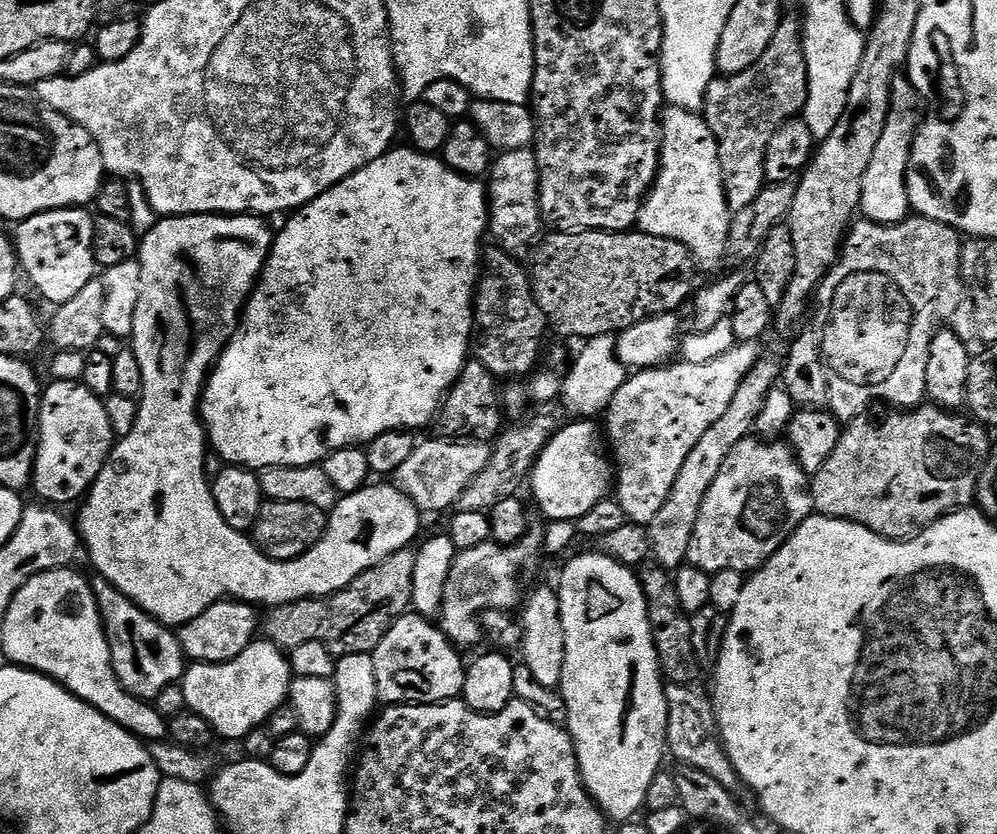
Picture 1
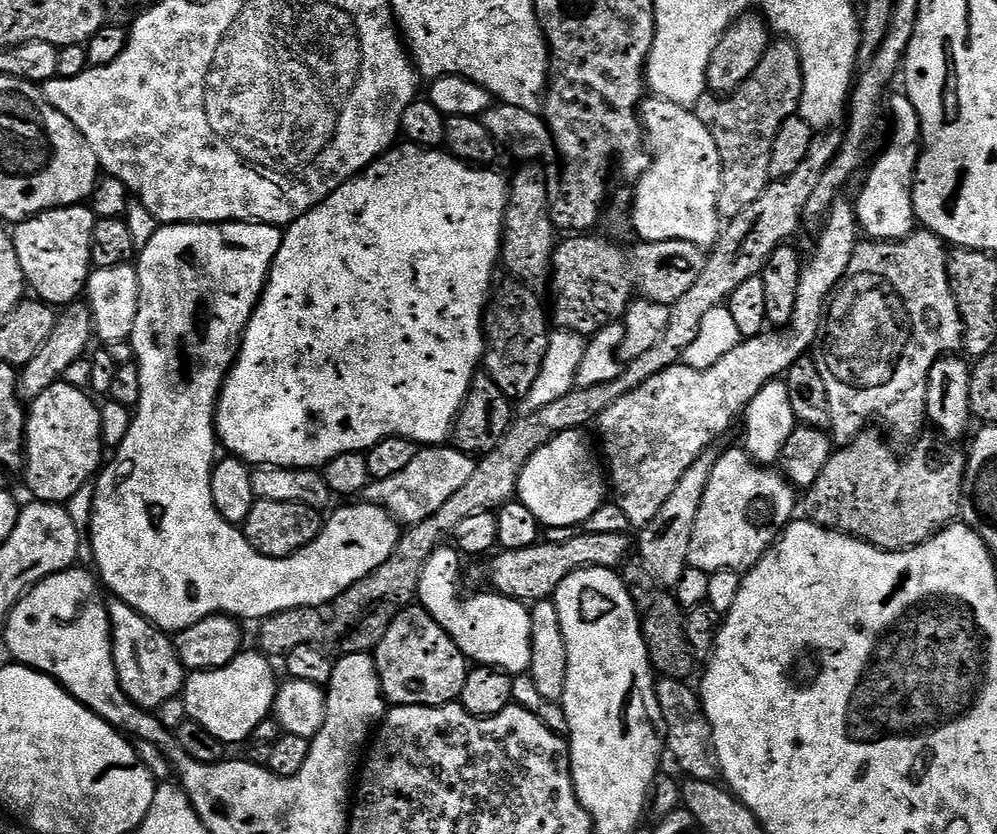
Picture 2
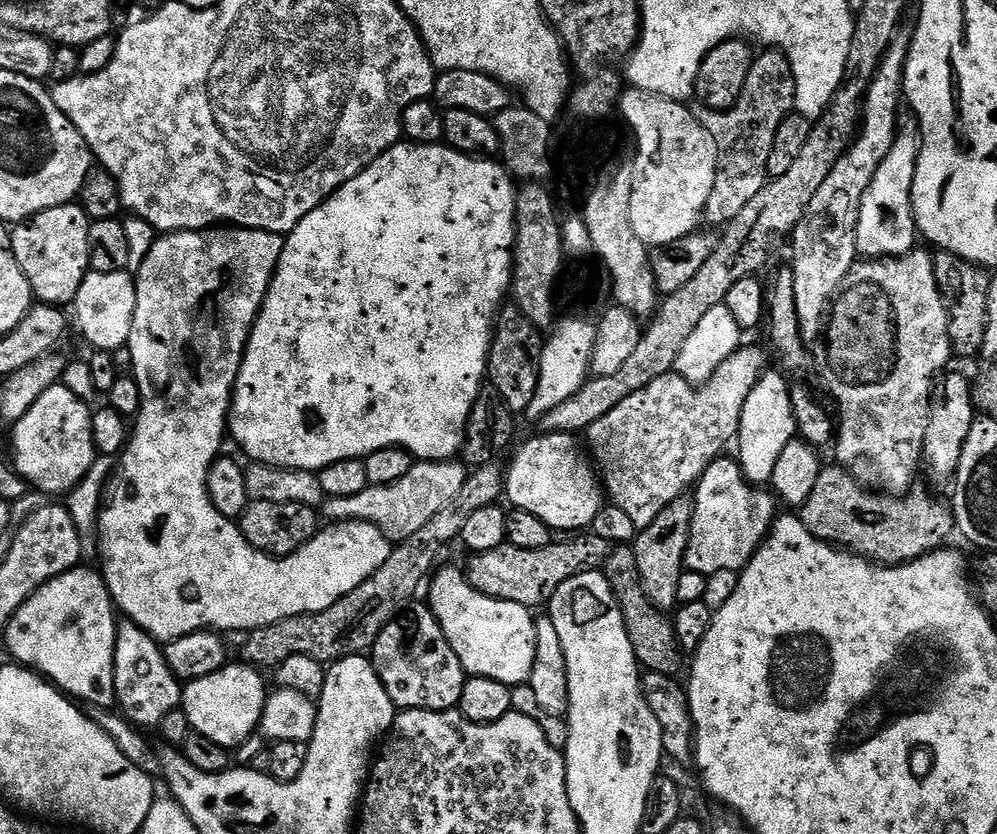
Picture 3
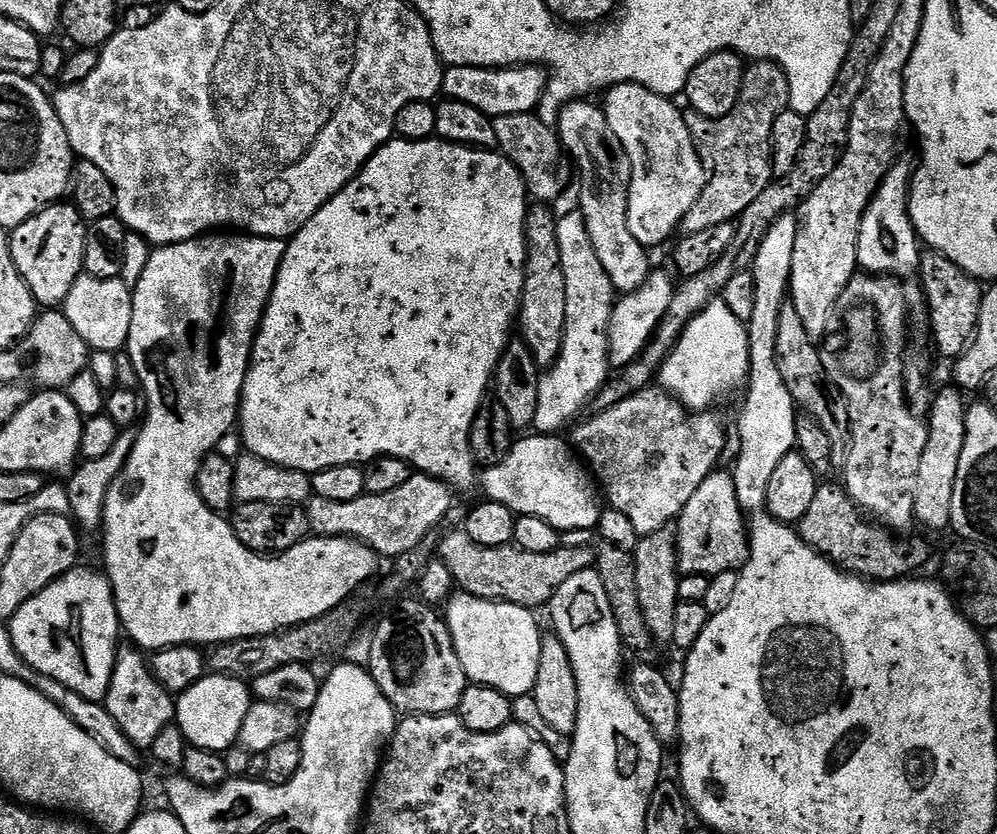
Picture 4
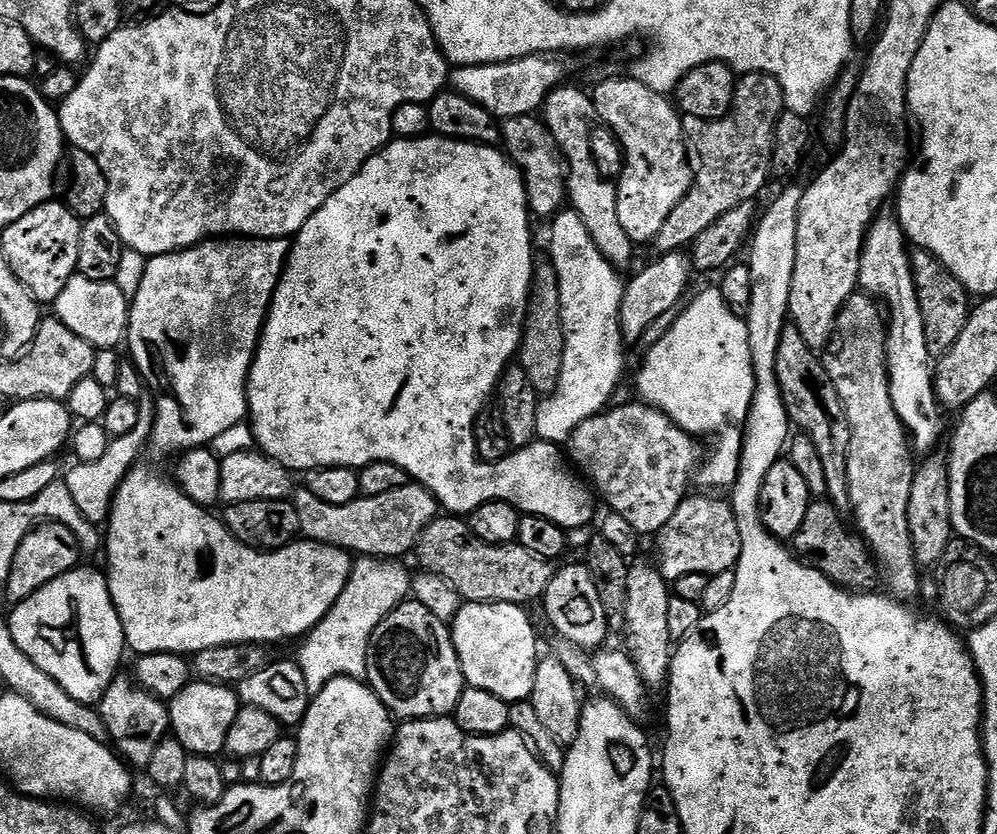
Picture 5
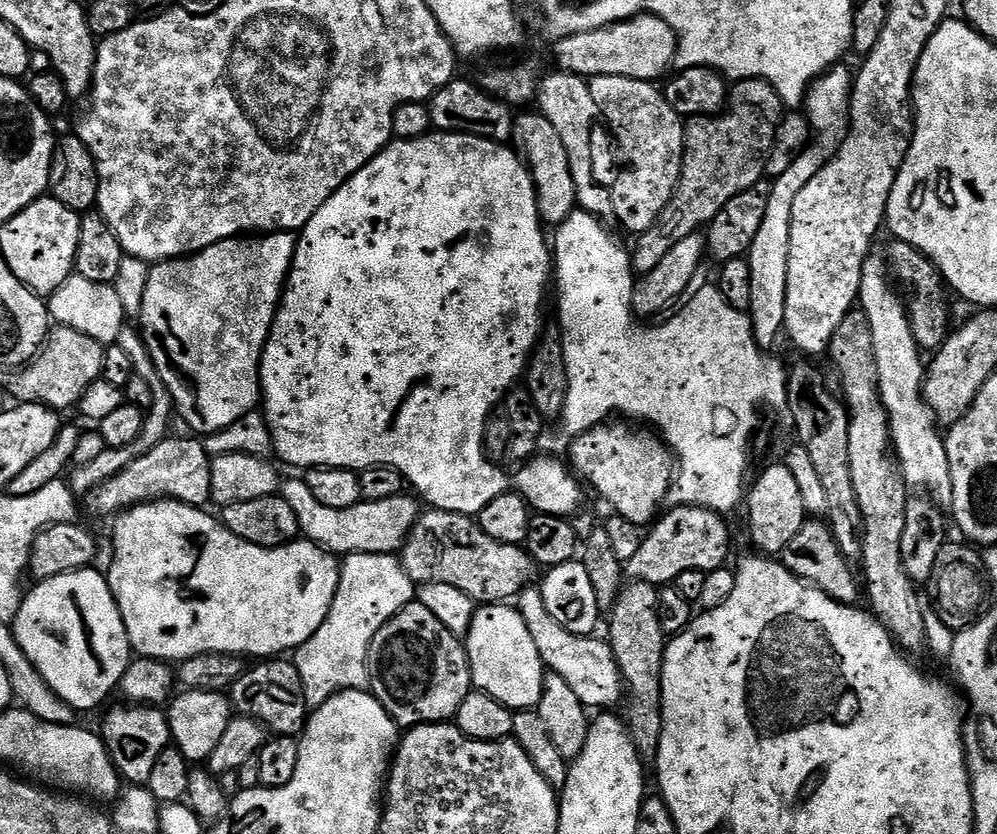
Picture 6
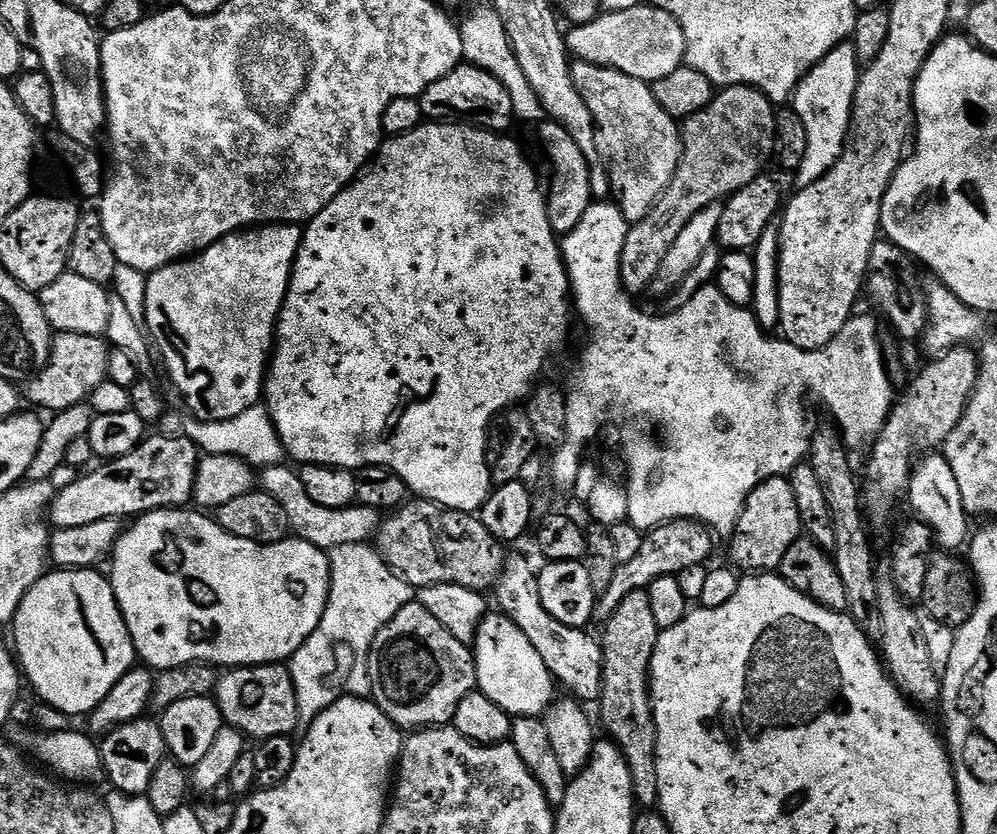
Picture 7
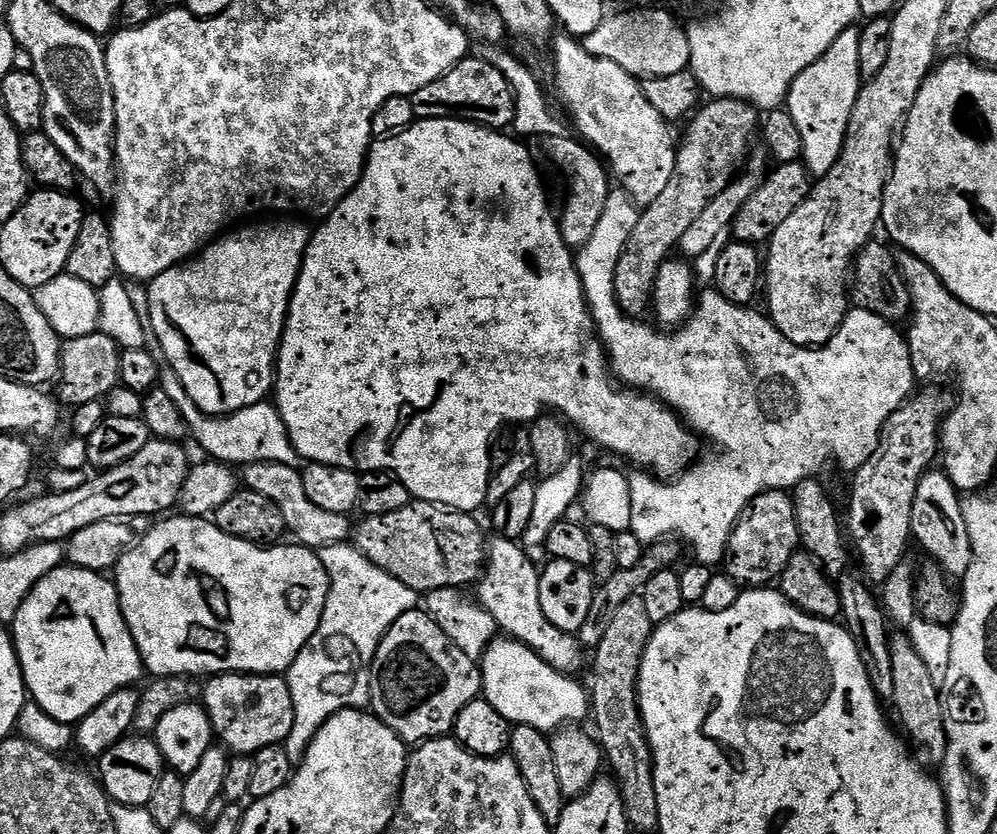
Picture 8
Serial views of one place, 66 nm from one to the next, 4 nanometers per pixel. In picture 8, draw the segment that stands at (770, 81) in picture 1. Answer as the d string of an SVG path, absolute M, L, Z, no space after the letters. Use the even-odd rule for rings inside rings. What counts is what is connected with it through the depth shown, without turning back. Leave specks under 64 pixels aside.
M717 97L698 108L688 126L688 143L683 143L677 151L675 172L669 184L657 201L639 213L615 267L616 300L624 315L632 319L643 317L646 308L649 309L657 272L673 253L672 248L679 245L687 227L735 180L747 163L752 152L749 147L760 130L760 112L747 100Z

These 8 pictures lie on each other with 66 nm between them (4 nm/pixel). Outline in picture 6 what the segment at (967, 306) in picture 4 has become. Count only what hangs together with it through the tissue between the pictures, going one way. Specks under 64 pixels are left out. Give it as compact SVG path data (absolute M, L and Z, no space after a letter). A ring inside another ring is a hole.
M893 239L892 245L886 251L886 259L891 275L898 285L898 291L908 310L908 320L914 330L914 338L920 343L925 353L935 353L943 346L950 335L948 328L948 296L949 289L944 283L944 277L936 268L936 264L926 254L922 254L914 246Z

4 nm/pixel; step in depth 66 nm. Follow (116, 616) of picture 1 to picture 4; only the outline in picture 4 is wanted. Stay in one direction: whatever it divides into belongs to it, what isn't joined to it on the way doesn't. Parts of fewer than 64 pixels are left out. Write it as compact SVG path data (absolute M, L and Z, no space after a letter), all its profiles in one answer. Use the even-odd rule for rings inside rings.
M121 647L116 653L116 665L112 671L112 681L108 687L108 695L102 703L108 709L110 718L118 722L118 726L130 742L141 750L151 749L154 738L166 726L174 723L176 718L176 700L173 693L164 689L162 682L152 672L149 657L135 647Z

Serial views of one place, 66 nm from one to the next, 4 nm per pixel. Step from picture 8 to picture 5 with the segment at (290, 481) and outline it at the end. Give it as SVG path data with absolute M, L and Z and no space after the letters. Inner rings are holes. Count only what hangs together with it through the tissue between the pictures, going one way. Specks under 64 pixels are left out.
M415 482L390 490L387 494L361 496L354 502L346 502L346 506L330 506L330 502L314 498L314 494L307 490L297 491L294 503L300 531L307 539L343 548L345 552L364 558L404 558L400 556L415 549L426 526L430 526L438 515L438 505L432 493Z

